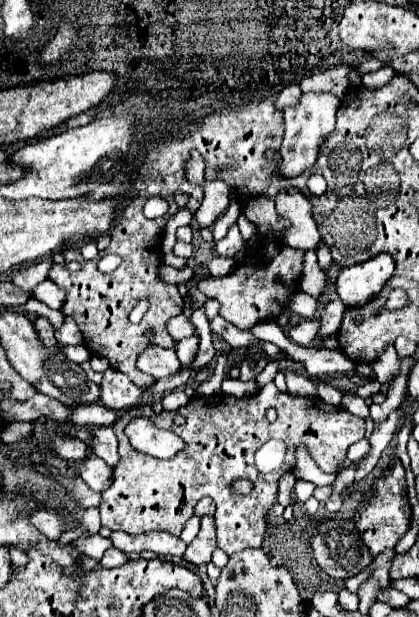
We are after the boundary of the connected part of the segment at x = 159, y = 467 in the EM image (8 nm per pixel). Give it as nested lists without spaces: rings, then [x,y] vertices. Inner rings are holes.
[[[268,384],[248,398],[196,396],[178,412],[162,410],[154,414],[152,410],[126,410],[112,428],[120,442],[120,460],[118,466],[114,466],[112,486],[102,492],[102,526],[128,534],[156,530],[180,536],[198,500],[210,496],[216,500],[216,526],[222,538],[220,548],[230,556],[244,548],[262,546],[266,514],[276,502],[276,482],[280,474],[294,468],[296,444],[306,444],[324,472],[338,474],[344,468],[342,462],[346,460],[348,446],[364,438],[366,422],[342,406],[330,406],[320,398],[282,394],[274,384]],[[268,408],[276,408],[276,422],[268,422]],[[140,414],[148,414],[156,426],[178,434],[186,444],[182,452],[170,460],[136,452],[124,430],[126,424]],[[174,414],[186,416],[188,422],[184,426],[174,426]],[[238,478],[252,482],[252,494],[244,496],[232,490],[232,482]]]

